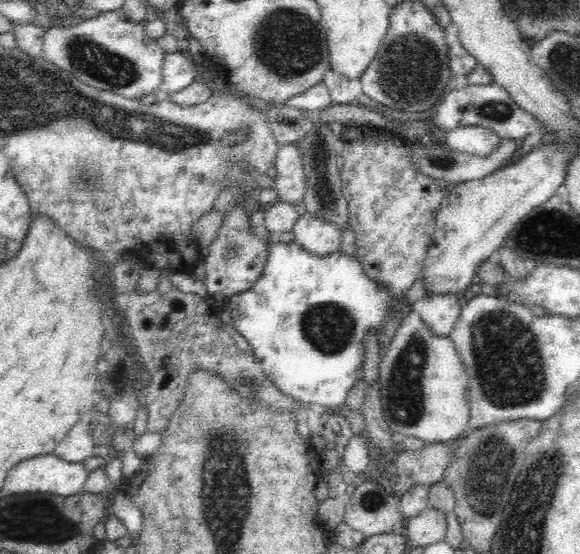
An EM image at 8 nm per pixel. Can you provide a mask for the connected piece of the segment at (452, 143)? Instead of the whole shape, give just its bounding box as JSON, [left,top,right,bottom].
[445,126,501,156]

